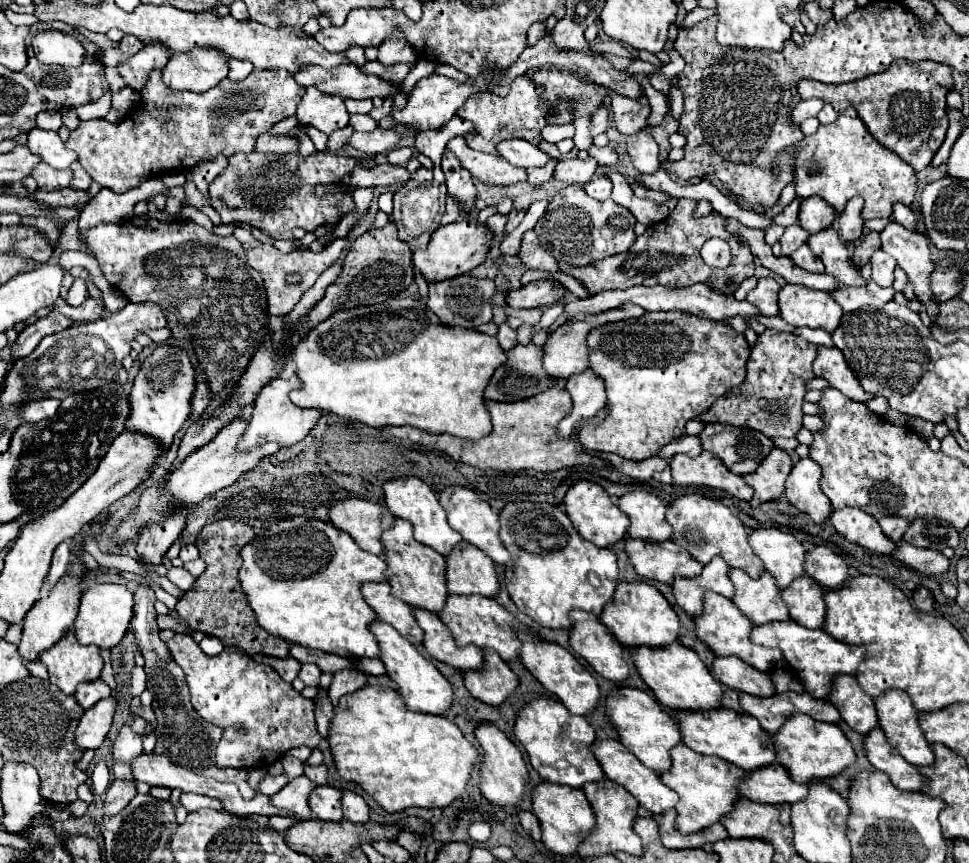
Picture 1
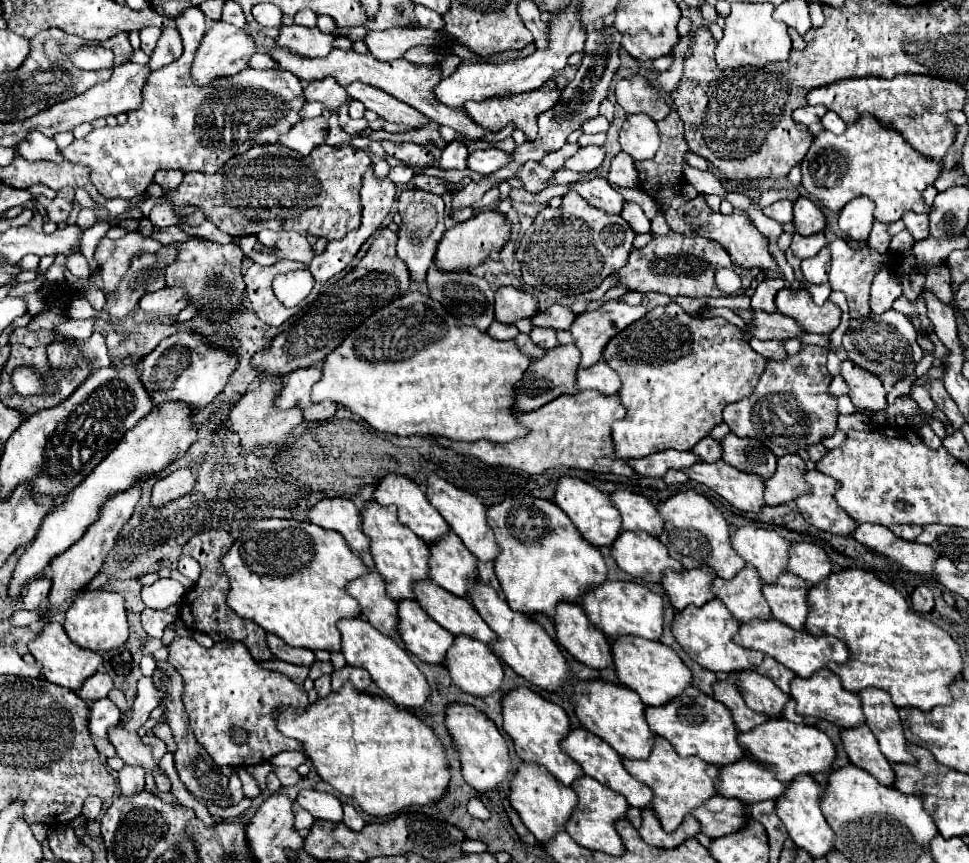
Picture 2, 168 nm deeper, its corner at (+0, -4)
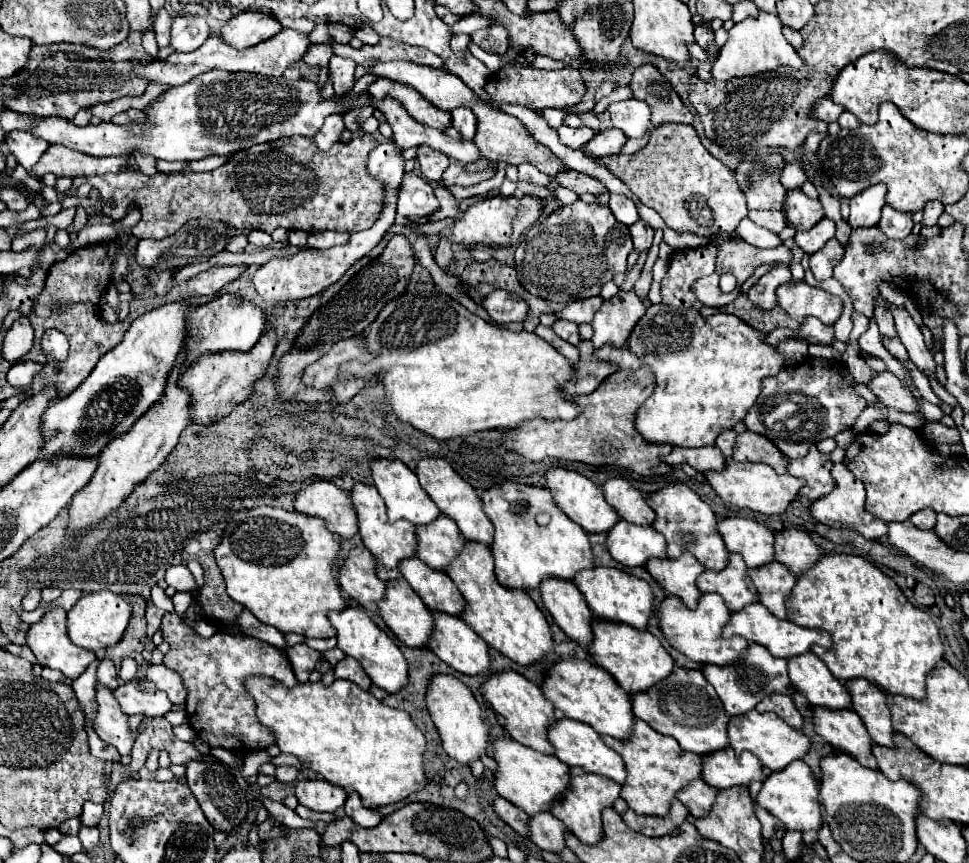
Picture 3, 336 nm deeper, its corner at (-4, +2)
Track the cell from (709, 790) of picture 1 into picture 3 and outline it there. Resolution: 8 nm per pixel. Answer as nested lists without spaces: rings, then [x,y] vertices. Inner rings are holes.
[[[635,719],[633,737],[629,741],[617,741],[613,737],[603,737],[603,741],[613,751],[617,751],[625,761],[627,781],[621,789],[621,797],[639,815],[667,817],[667,813],[671,809],[671,801],[677,797],[679,789],[687,787],[691,781],[701,777],[701,771],[703,771],[701,755],[683,751],[673,737],[657,733],[641,719]]]

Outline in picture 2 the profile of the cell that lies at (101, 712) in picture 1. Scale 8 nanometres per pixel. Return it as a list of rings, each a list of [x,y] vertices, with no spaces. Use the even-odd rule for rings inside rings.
[[[99,699],[91,703],[89,711],[89,731],[97,737],[107,739],[107,727],[119,723],[119,707],[111,699]]]

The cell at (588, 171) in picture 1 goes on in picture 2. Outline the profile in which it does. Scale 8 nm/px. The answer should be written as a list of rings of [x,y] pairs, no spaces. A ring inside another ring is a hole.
[[[581,147],[571,159],[565,161],[565,167],[571,171],[593,171],[597,169],[605,159],[605,147]]]

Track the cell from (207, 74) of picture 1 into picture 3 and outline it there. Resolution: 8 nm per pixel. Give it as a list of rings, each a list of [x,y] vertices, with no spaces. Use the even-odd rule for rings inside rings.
[[[243,11],[229,19],[219,39],[237,49],[249,49],[281,31],[281,25],[273,15],[265,15],[265,11]]]

